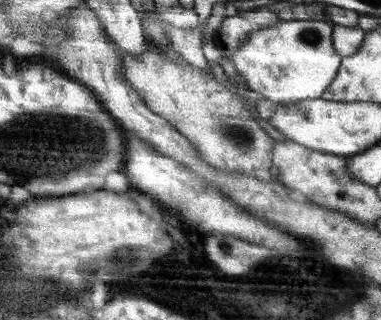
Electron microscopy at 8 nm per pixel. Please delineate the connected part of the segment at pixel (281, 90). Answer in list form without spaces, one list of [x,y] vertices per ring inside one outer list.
[[[314,20],[279,21],[258,29],[249,35],[247,40],[230,56],[227,61],[232,61],[235,67],[249,83],[250,89],[261,93],[277,104],[298,104],[306,100],[320,99],[332,87],[339,71],[343,66],[345,57],[335,44],[335,24],[316,22]]]

